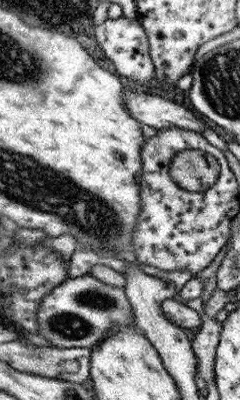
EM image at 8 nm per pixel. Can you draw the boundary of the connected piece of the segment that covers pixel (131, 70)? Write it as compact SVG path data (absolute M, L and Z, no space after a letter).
M123 16L115 19L106 18L102 23L94 26L94 39L104 57L114 64L113 73L150 87L150 81L154 80L154 65L149 56L146 34L137 18Z

